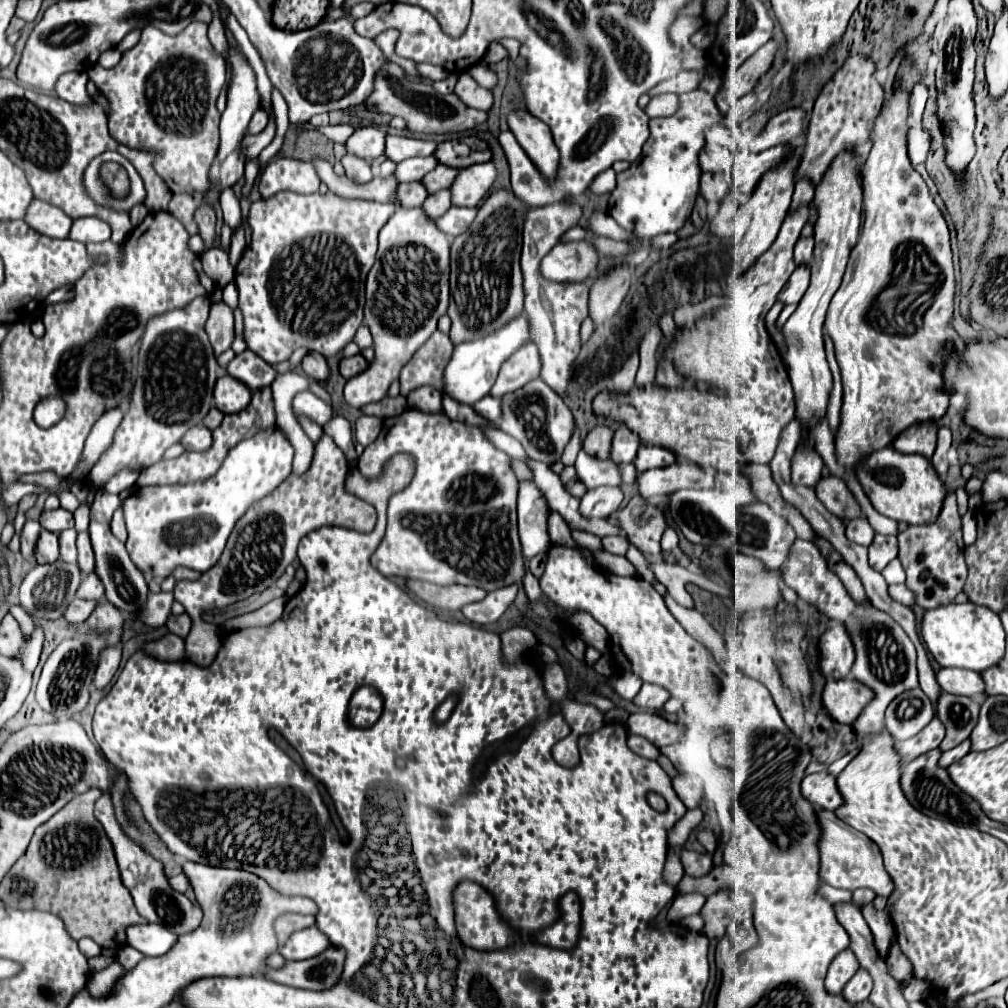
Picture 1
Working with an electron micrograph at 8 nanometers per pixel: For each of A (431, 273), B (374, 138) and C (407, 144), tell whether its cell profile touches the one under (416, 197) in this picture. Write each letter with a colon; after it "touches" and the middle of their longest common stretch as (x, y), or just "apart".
A: touches (410, 207)
B: apart
C: apart

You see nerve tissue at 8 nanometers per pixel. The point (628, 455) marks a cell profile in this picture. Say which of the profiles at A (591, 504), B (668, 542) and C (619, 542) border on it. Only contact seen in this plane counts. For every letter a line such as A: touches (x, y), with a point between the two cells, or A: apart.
A: apart
B: apart
C: apart

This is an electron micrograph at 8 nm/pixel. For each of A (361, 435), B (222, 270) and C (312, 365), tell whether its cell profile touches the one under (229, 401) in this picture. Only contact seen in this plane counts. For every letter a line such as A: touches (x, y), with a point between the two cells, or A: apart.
A: apart
B: apart
C: apart

